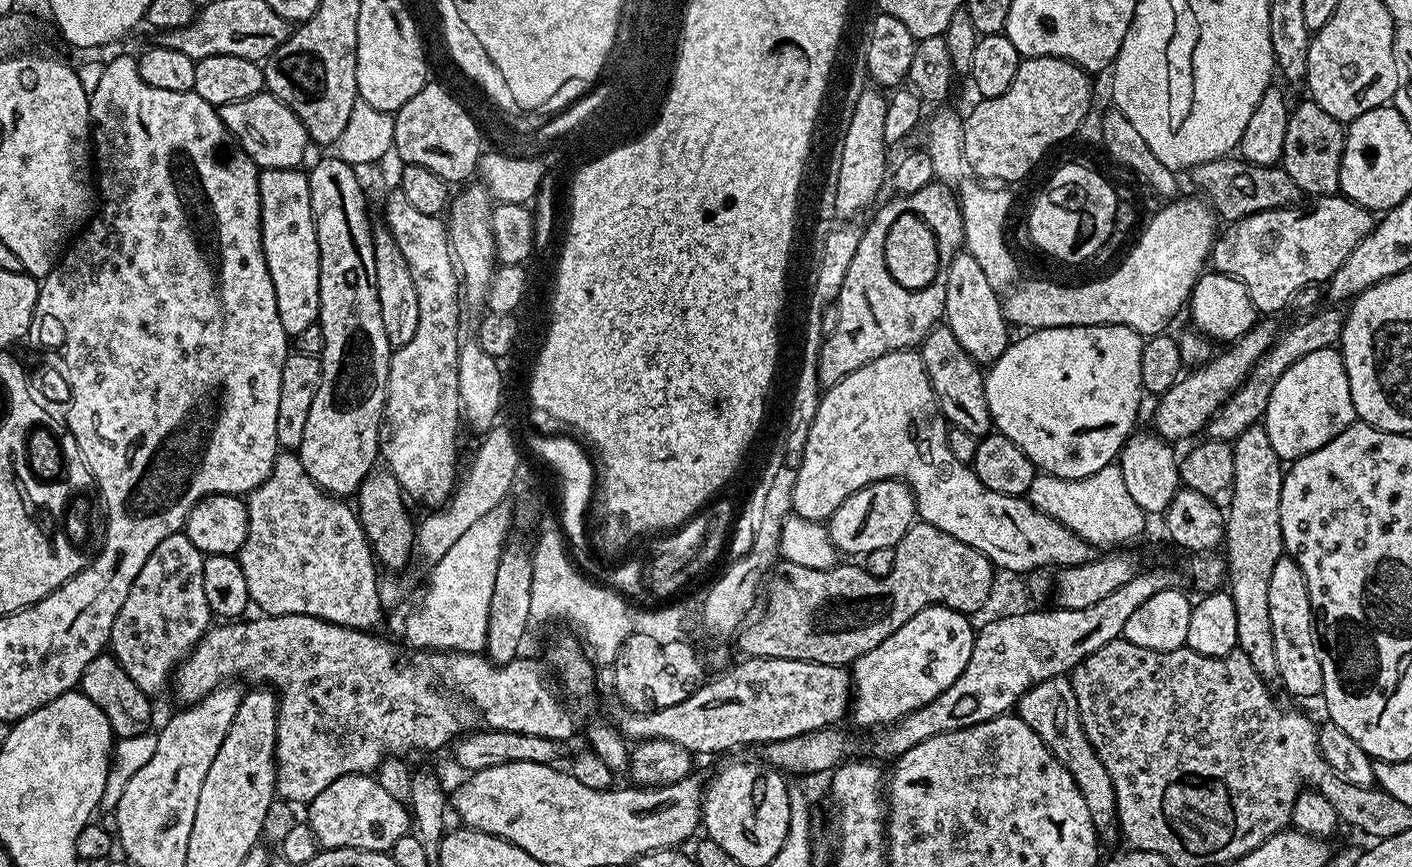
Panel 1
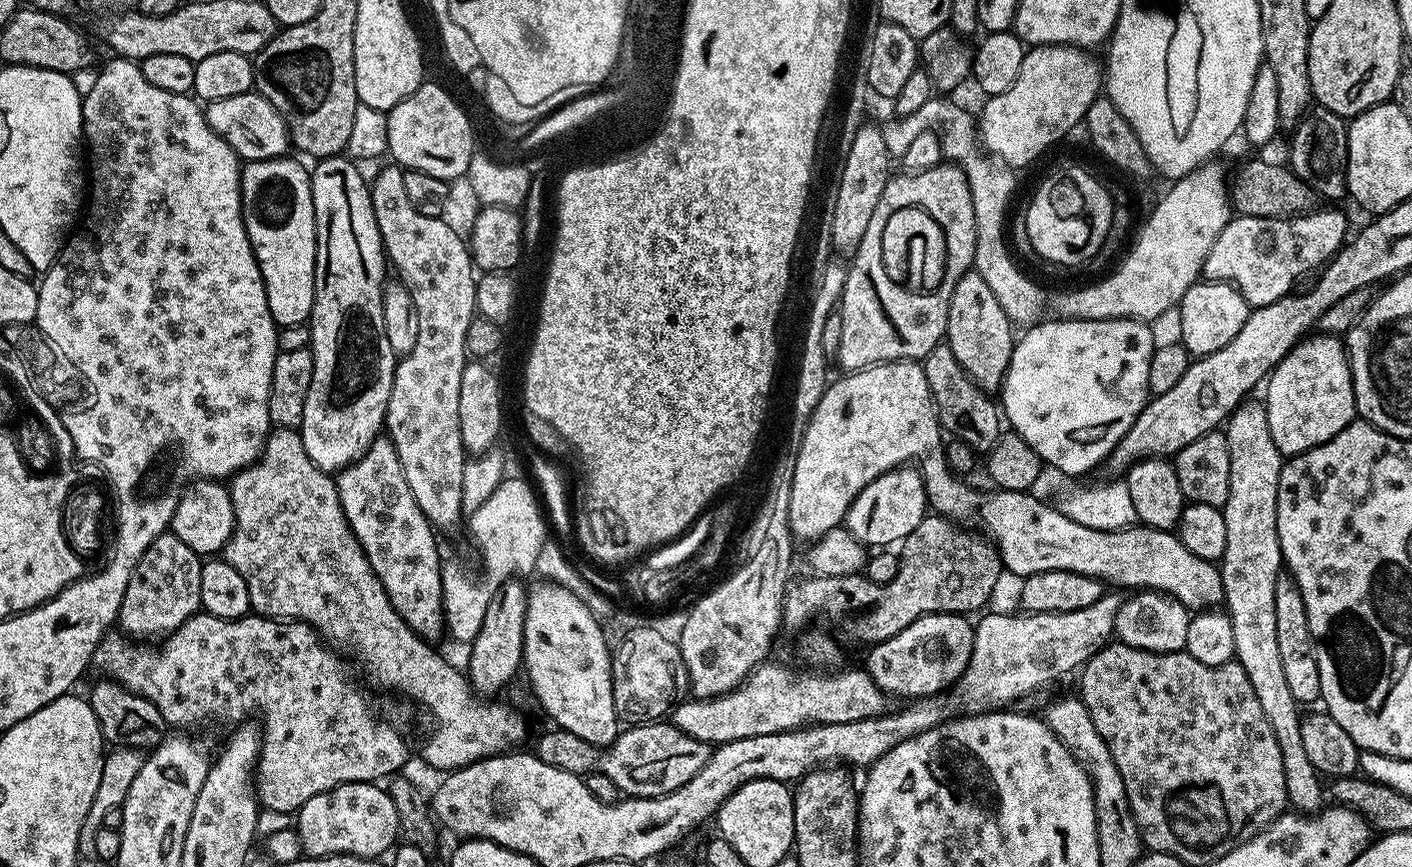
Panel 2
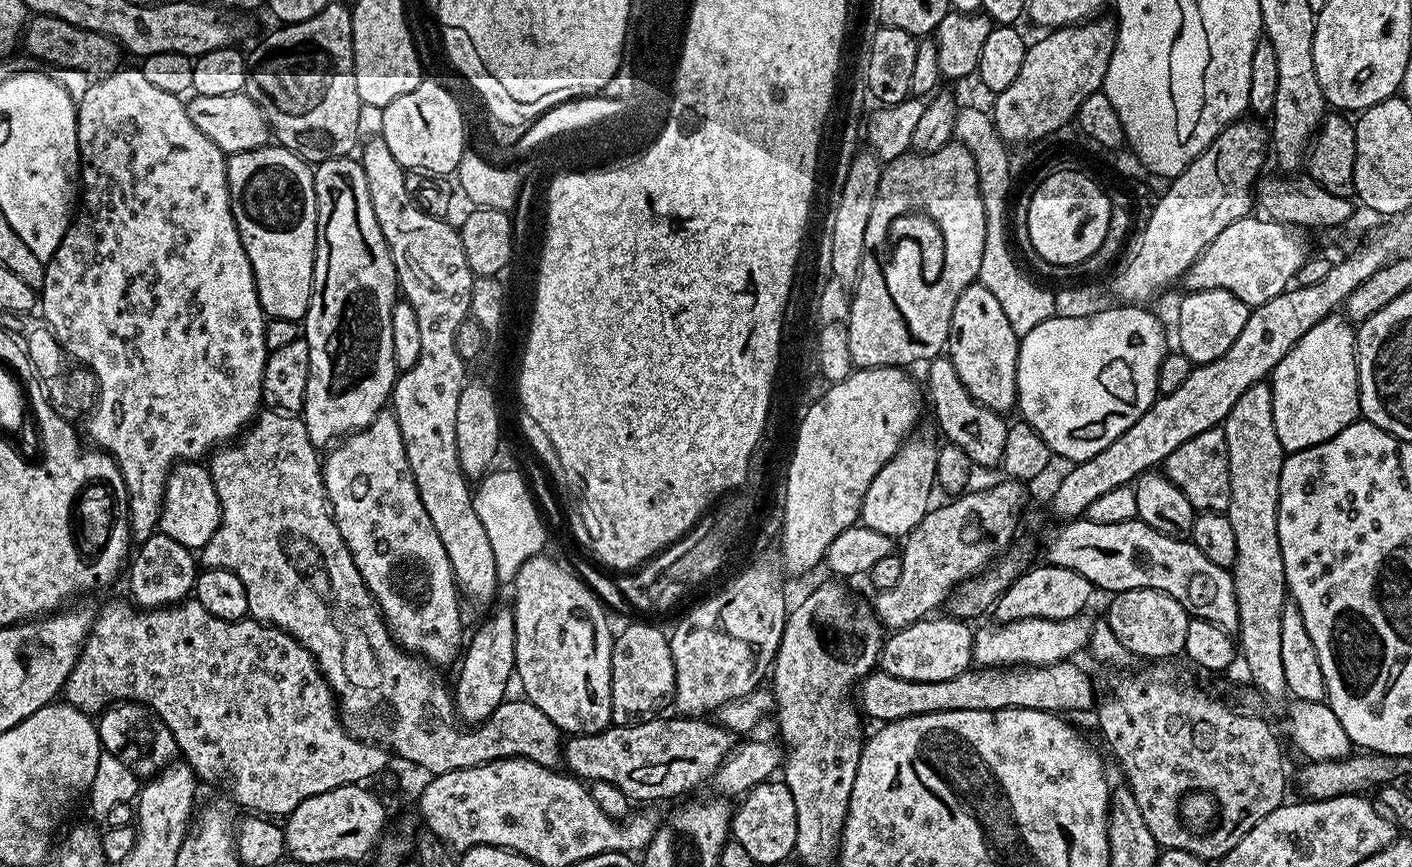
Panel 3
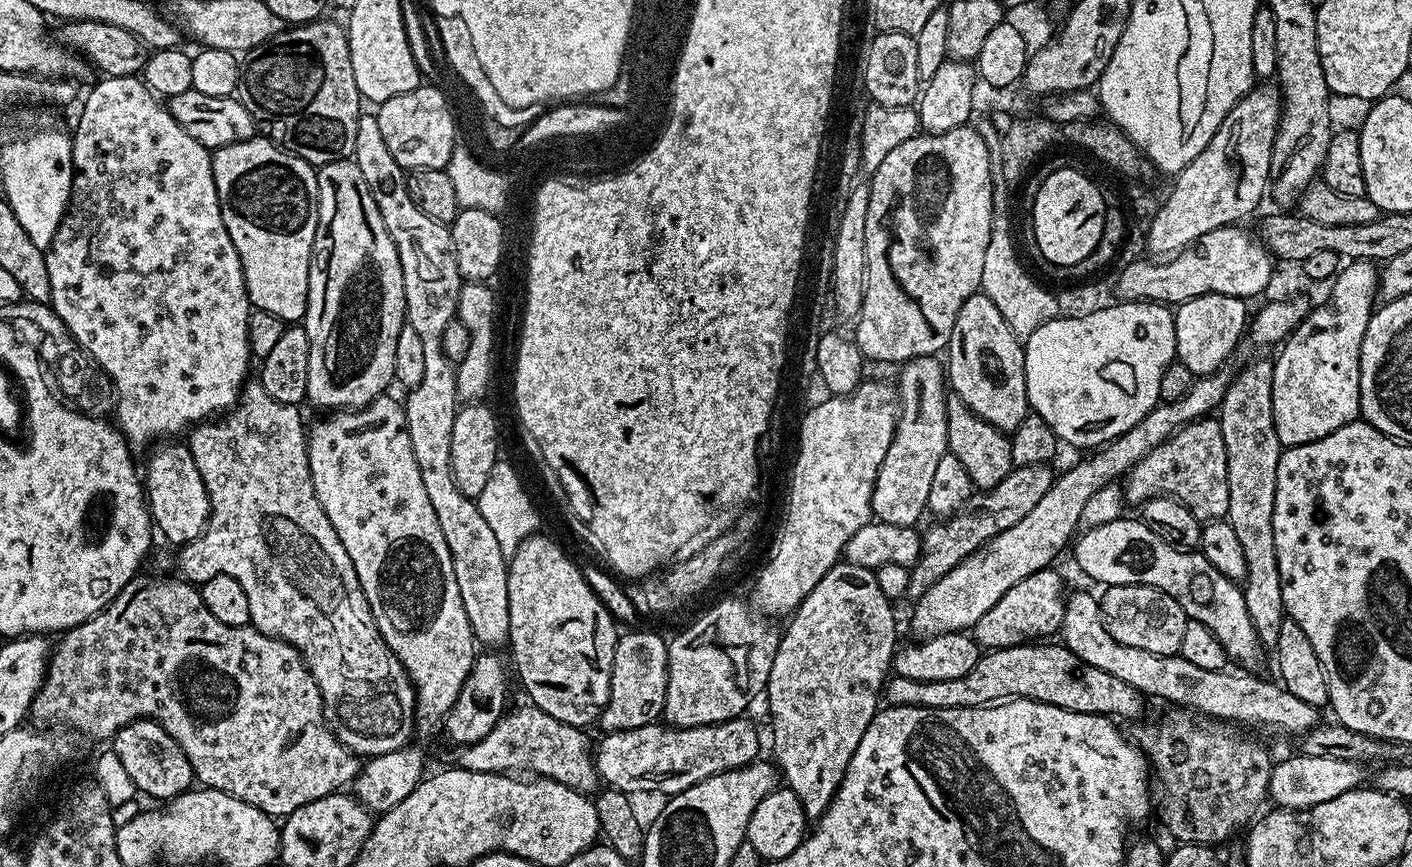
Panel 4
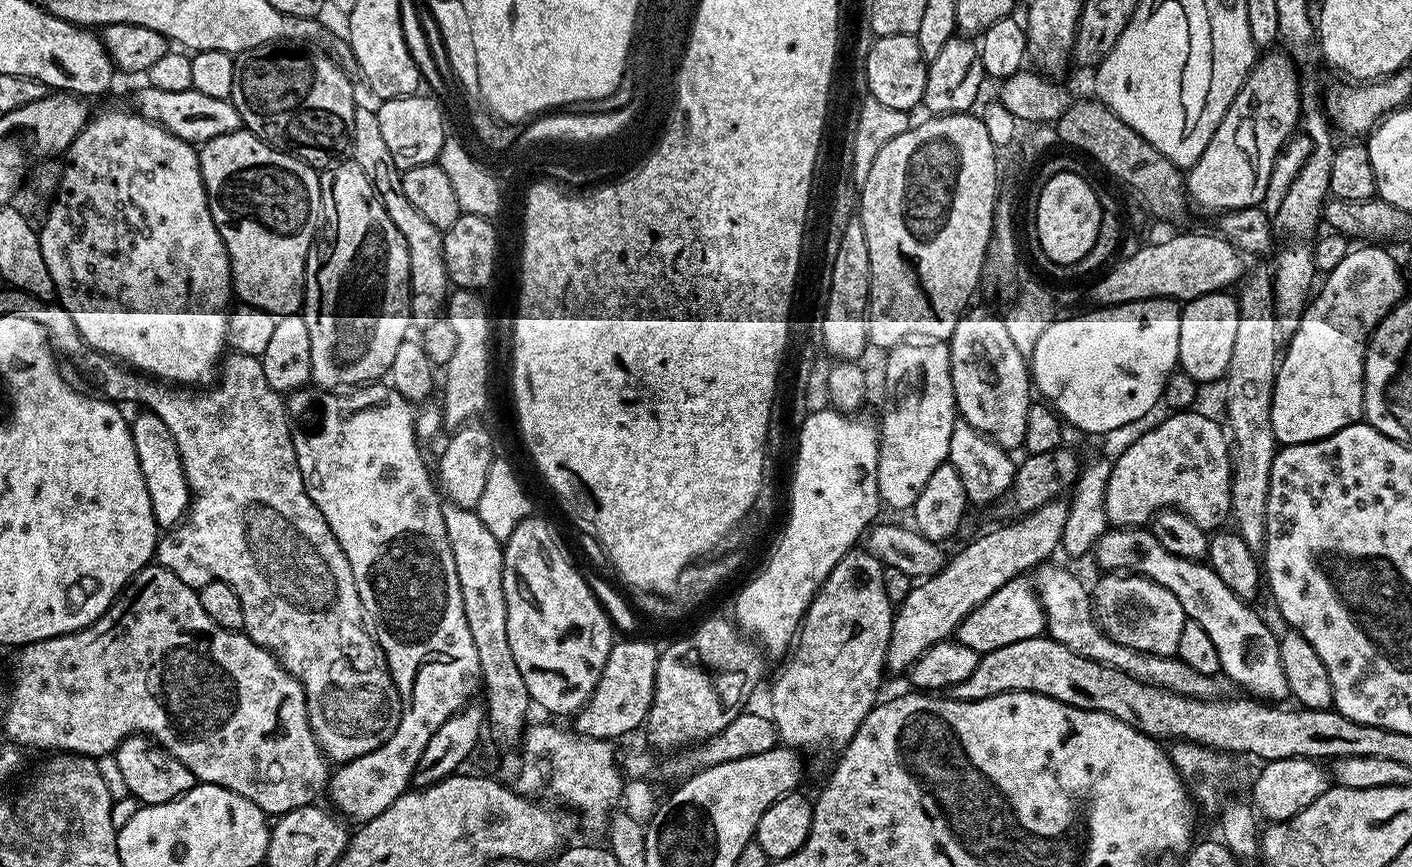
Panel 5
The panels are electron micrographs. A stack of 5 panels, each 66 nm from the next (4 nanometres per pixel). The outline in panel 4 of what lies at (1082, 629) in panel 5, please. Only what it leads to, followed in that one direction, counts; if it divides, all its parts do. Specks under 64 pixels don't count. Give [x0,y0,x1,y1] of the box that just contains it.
[1059,592,1322,734]

